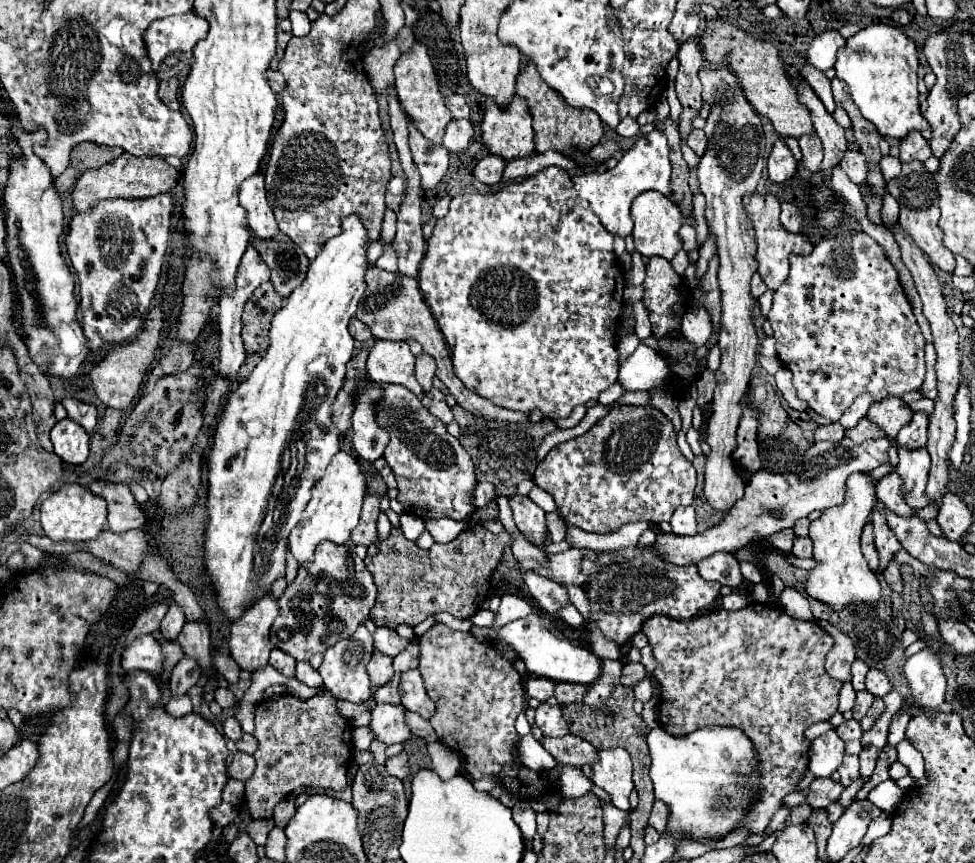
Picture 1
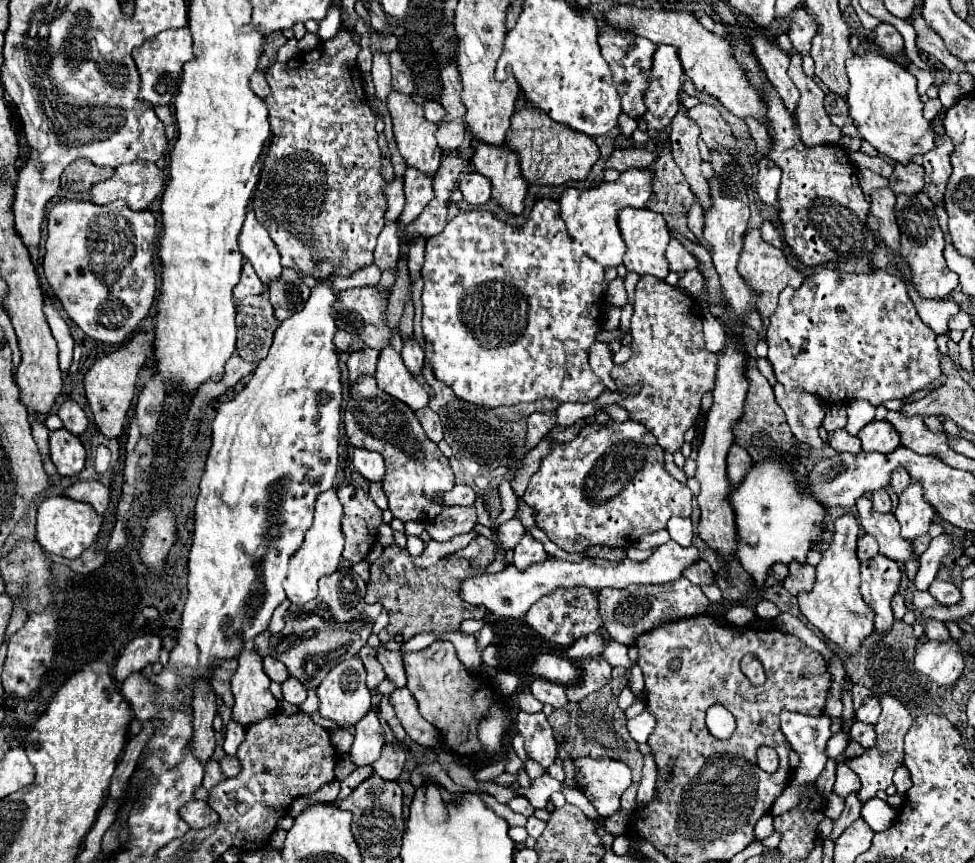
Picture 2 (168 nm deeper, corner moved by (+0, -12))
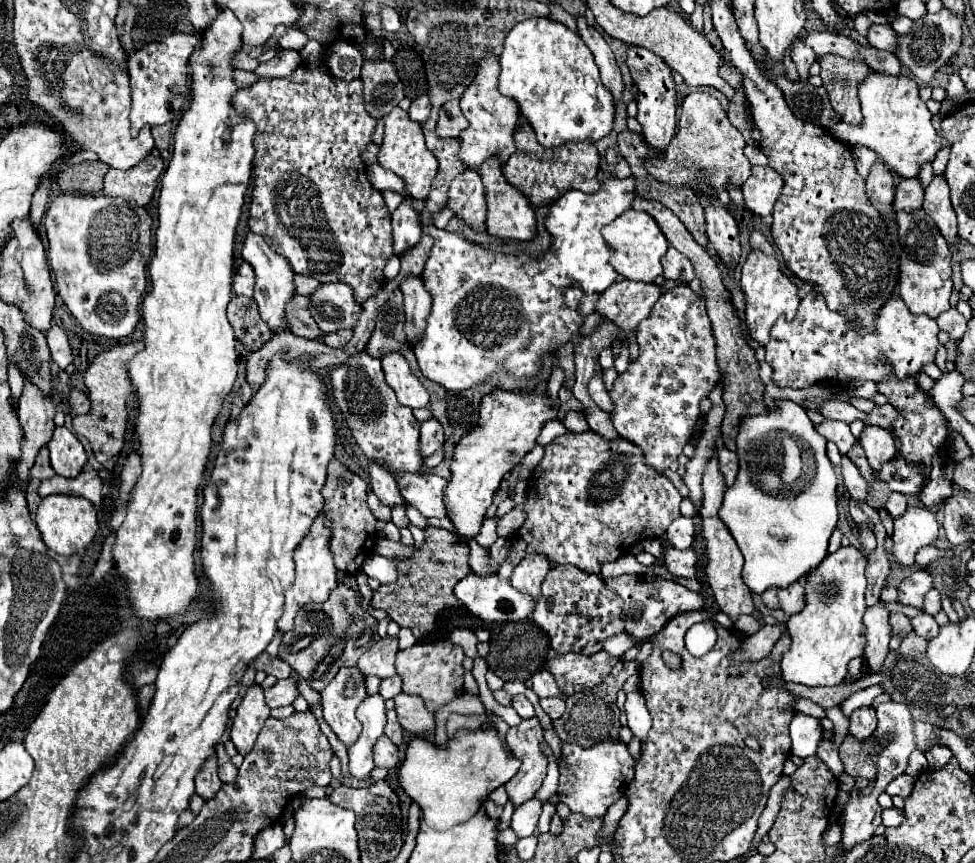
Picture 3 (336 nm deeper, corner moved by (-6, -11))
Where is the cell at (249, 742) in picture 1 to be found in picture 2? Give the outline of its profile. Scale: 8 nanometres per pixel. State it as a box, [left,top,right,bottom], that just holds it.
[219,756,241,778]

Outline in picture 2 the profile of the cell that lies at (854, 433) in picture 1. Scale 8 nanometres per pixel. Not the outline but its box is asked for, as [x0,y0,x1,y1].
[827,430,861,454]

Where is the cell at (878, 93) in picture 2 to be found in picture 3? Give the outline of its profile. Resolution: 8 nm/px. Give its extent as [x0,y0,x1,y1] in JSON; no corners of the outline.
[829,71,947,177]

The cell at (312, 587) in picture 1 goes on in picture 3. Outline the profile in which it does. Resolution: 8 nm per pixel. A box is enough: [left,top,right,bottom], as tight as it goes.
[279,583,379,691]

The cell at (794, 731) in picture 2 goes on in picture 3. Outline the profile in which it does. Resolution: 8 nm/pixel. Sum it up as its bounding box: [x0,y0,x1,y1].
[789,713,825,759]

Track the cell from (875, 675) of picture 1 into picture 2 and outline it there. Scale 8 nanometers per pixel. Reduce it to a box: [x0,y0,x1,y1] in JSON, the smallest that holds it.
[855,698,881,724]

